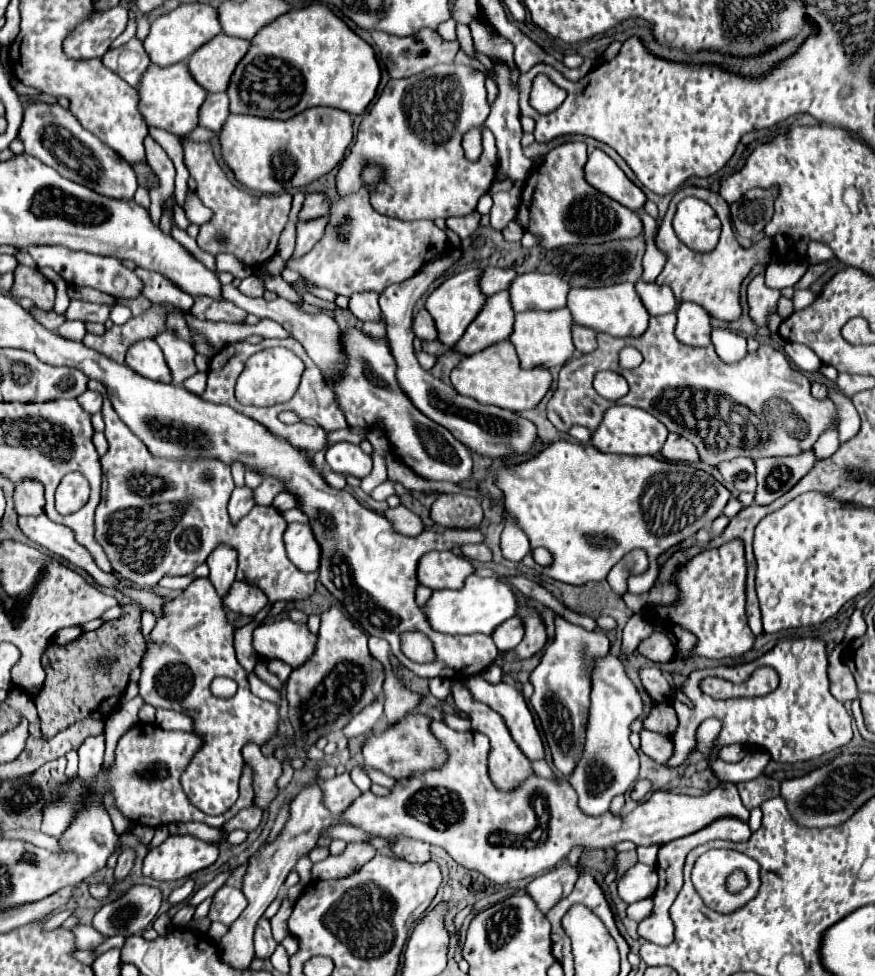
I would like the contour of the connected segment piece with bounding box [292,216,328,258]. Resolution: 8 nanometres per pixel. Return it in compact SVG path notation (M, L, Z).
M326 216L324 218L316 218L310 222L298 222L298 238L296 238L296 248L292 258L300 258L306 252L312 250L312 246L322 238L324 234L324 226L326 226Z

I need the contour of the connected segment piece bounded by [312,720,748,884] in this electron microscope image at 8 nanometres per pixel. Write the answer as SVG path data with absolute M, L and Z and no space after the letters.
M434 720L430 730L442 746L446 746L450 754L448 764L440 770L414 774L412 778L396 782L392 794L386 798L378 798L370 792L360 794L340 818L346 818L350 826L362 828L368 840L348 842L342 854L316 862L312 866L312 880L342 878L356 872L374 858L376 850L372 838L376 836L404 836L442 846L460 866L484 874L494 884L508 884L554 868L574 846L596 850L610 848L624 840L632 840L638 846L666 844L698 832L722 816L748 820L748 810L740 802L736 786L728 782L718 784L702 796L658 790L626 816L606 812L598 818L578 810L578 796L568 780L552 782L534 774L518 790L500 792L488 778L490 742L484 734L474 730L456 732L442 720Z

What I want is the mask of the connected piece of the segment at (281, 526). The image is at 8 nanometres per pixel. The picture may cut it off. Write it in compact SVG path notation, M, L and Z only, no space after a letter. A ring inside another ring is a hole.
M90 380L88 388L98 390L104 398L102 414L106 422L106 440L110 444L108 452L102 456L102 472L106 480L106 492L96 510L96 542L106 550L110 558L112 570L126 582L150 588L156 586L164 576L184 576L192 574L198 564L202 564L214 550L214 546L230 546L238 552L238 574L236 578L258 586L270 602L280 600L304 600L312 596L318 582L318 572L302 572L298 570L286 554L286 544L282 542L282 534L286 532L286 520L274 506L254 506L238 524L230 522L228 516L228 500L234 490L234 480L230 474L230 466L218 462L218 458L206 458L202 462L186 462L186 460L166 460L154 458L144 442L118 418L112 402L106 394L106 386L98 380ZM210 472L212 480L204 482L204 474Z

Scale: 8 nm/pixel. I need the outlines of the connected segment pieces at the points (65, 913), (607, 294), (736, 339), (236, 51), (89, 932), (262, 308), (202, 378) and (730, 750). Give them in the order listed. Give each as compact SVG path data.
M63 910L53 916L51 916L44 925L45 930L53 930L58 928L67 918L73 913L73 910Z
M622 282L604 288L572 288L568 294L568 310L574 316L574 322L580 326L592 328L596 332L606 332L610 336L640 336L648 328L648 312L642 306L634 284Z
M726 328L712 330L712 344L724 362L738 362L747 354L746 339Z
M224 32L214 38L214 42L206 42L194 58L188 58L188 68L192 78L208 92L224 92L228 86L228 80L240 62L240 58L246 54L250 42L242 38L226 36Z
M78 924L76 928L72 928L72 932L76 936L78 950L98 948L106 940L106 938L102 938L102 934L98 934L98 930L94 930L92 926L84 926L84 924Z
M232 284L224 286L222 288L222 294L226 300L234 302L236 306L240 306L242 310L246 310L248 314L254 314L258 318L270 318L274 322L278 322L280 326L284 326L308 352L308 356L318 364L318 368L322 370L324 376L330 376L332 372L340 370L342 368L342 348L340 348L340 328L338 324L334 322L332 316L328 316L326 312L318 312L318 314L310 314L310 312L304 312L298 304L286 300L286 298L276 298L276 300L264 300L264 298L250 298L250 296L244 296L238 288L234 288Z
M197 372L194 376L186 379L183 386L190 392L201 395L206 388L207 374L203 372Z
M730 744L726 750L720 750L718 756L726 762L738 762L744 758L744 754L746 754L746 750L740 744Z

